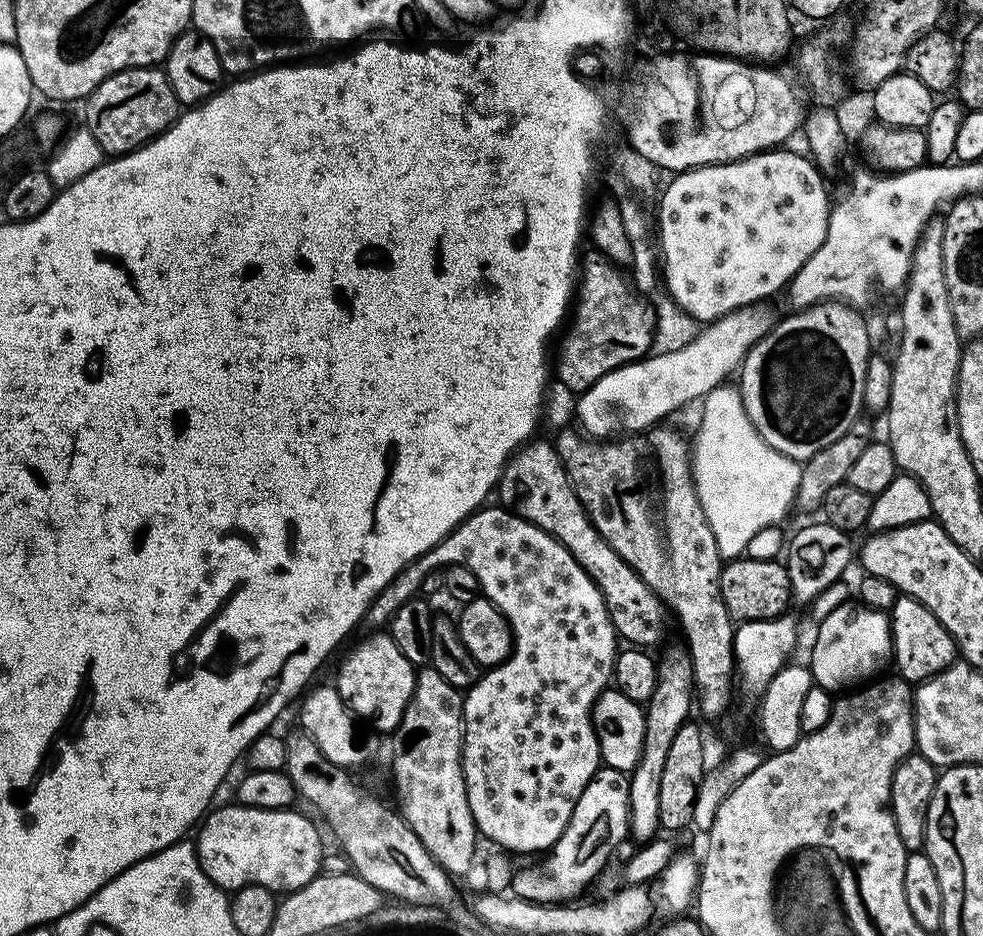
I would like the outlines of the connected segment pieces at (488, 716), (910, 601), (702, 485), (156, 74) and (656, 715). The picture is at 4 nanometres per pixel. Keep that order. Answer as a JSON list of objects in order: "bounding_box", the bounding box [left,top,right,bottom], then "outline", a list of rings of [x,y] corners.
[{"bounding_box":[363,506,618,854],"outline":[[[503,506],[488,507],[477,508],[445,540],[440,540],[429,552],[422,553],[418,559],[408,563],[376,596],[363,618],[363,623],[368,624],[369,629],[372,630],[383,629],[391,621],[398,608],[419,593],[417,591],[430,572],[434,571],[439,564],[442,564],[441,566],[460,565],[468,568],[477,576],[482,596],[488,599],[508,620],[512,629],[512,652],[508,659],[500,665],[489,667],[480,679],[463,693],[464,777],[468,787],[470,814],[476,823],[477,833],[483,839],[485,836],[489,840],[489,842],[487,841],[489,845],[508,854],[513,854],[512,852],[540,852],[539,854],[544,854],[556,845],[558,838],[562,838],[562,830],[566,830],[566,826],[570,822],[570,814],[574,814],[574,806],[578,806],[578,798],[582,798],[582,790],[586,790],[588,783],[596,777],[602,767],[598,738],[592,725],[592,707],[613,679],[613,668],[618,653],[618,637],[616,628],[610,622],[610,614],[606,610],[606,602],[602,598],[598,586],[590,578],[590,574],[586,574],[586,570],[582,570],[582,566],[578,566],[578,562],[574,562],[574,554],[570,554],[570,550],[566,550],[566,546],[562,546],[562,542],[558,542],[550,534],[546,534],[546,530],[526,522],[522,517],[508,511],[507,508]]]},{"bounding_box":[890,594,958,682],"outline":[[[903,594],[897,595],[890,609],[890,619],[892,621],[892,650],[894,653],[894,668],[899,675],[909,682],[923,682],[929,680],[931,676],[938,675],[942,670],[946,670],[957,659],[958,649],[956,640],[914,598]]]},{"bounding_box":[692,382,803,559],"outline":[[[723,382],[714,387],[707,395],[708,406],[702,410],[702,416],[692,437],[692,473],[696,481],[696,492],[704,510],[705,518],[713,530],[723,559],[737,559],[743,555],[759,530],[768,525],[781,523],[788,508],[795,503],[797,488],[801,480],[803,465],[789,456],[782,455],[766,444],[753,426],[737,387]]]},{"bounding_box":[83,67,182,157],"outline":[[[163,67],[127,68],[103,80],[86,97],[83,123],[98,138],[98,146],[109,157],[124,156],[165,132],[182,111]]]},{"bounding_box":[628,647,694,842],"outline":[[[687,647],[668,648],[661,656],[658,656],[656,665],[656,685],[653,694],[646,701],[646,711],[644,721],[646,722],[646,738],[642,746],[642,758],[638,766],[630,773],[628,781],[628,831],[631,839],[640,840],[638,842],[652,842],[656,832],[661,831],[660,807],[658,806],[658,793],[662,786],[662,770],[666,767],[666,754],[670,754],[670,745],[682,725],[689,723],[693,708],[694,712],[694,681],[692,678],[692,659]]]}]

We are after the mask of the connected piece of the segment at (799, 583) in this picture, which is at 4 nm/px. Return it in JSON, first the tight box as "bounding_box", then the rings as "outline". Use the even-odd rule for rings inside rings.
{"bounding_box":[786,522,854,605],"outline":[[[826,522],[819,523],[808,524],[805,528],[798,529],[793,536],[791,533],[786,544],[786,567],[792,587],[792,599],[797,605],[811,605],[828,587],[844,576],[843,572],[851,564],[854,564],[853,537]]]}

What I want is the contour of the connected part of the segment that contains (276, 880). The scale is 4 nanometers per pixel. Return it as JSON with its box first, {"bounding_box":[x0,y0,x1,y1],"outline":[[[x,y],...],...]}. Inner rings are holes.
{"bounding_box":[194,802,321,894],"outline":[[[235,802],[229,804],[229,808],[213,807],[203,817],[198,828],[200,837],[194,840],[200,869],[219,888],[235,890],[245,888],[247,884],[257,884],[287,894],[295,888],[306,886],[306,882],[310,882],[321,871],[320,832],[302,813],[292,808],[246,808]]]}

